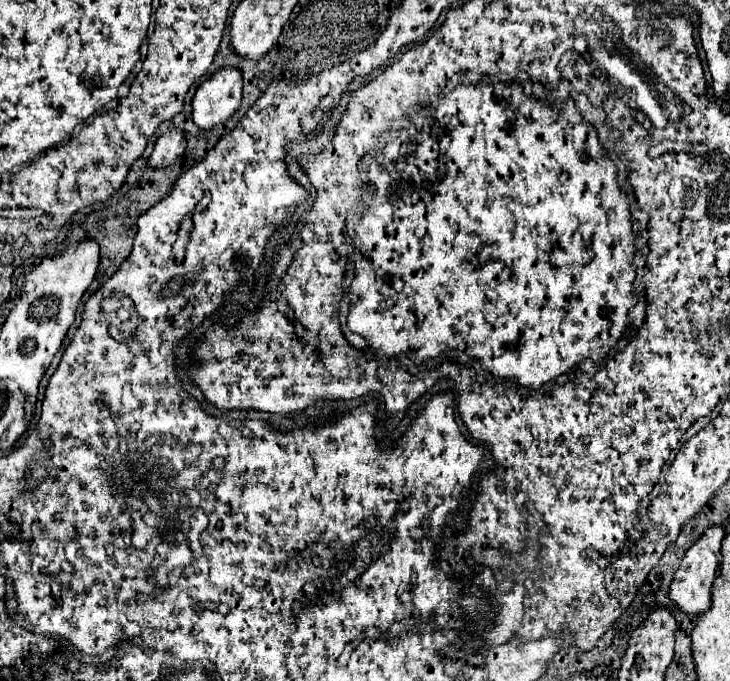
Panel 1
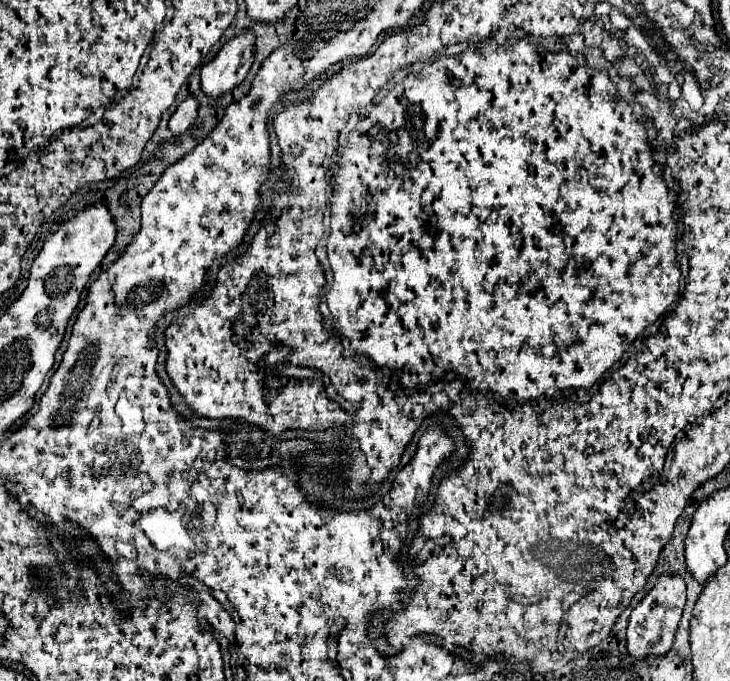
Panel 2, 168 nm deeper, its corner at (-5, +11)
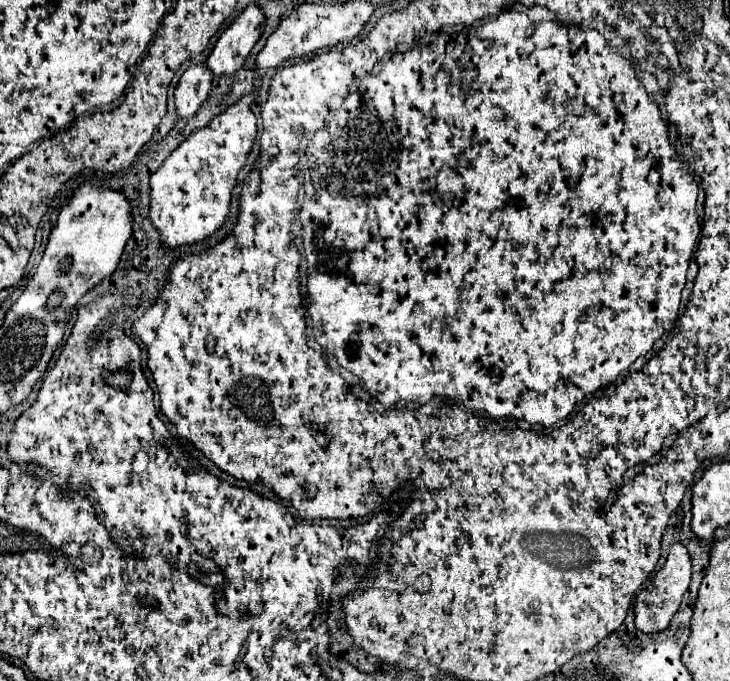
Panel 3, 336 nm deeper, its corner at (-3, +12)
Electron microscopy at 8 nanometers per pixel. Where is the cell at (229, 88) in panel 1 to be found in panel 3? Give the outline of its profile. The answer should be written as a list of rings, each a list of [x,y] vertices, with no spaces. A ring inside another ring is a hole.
[[[250,4],[218,38],[212,54],[206,60],[208,70],[214,76],[236,74],[244,66],[258,38],[262,36],[262,30],[264,14],[258,6]]]

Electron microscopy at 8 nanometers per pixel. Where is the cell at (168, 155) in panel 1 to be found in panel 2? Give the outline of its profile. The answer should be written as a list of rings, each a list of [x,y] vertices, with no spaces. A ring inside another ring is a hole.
[[[192,95],[176,107],[176,111],[168,121],[168,127],[172,133],[184,133],[196,121],[196,117],[198,117],[198,99]]]

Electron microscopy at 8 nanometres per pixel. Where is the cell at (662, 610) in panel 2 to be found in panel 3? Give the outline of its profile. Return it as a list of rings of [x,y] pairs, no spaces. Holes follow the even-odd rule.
[[[674,544],[670,548],[670,554],[666,558],[666,564],[656,572],[656,576],[640,590],[640,594],[636,596],[636,604],[634,604],[634,624],[640,632],[654,636],[658,632],[662,632],[664,628],[670,626],[672,616],[678,612],[682,596],[690,584],[690,556],[688,550],[682,544]]]

